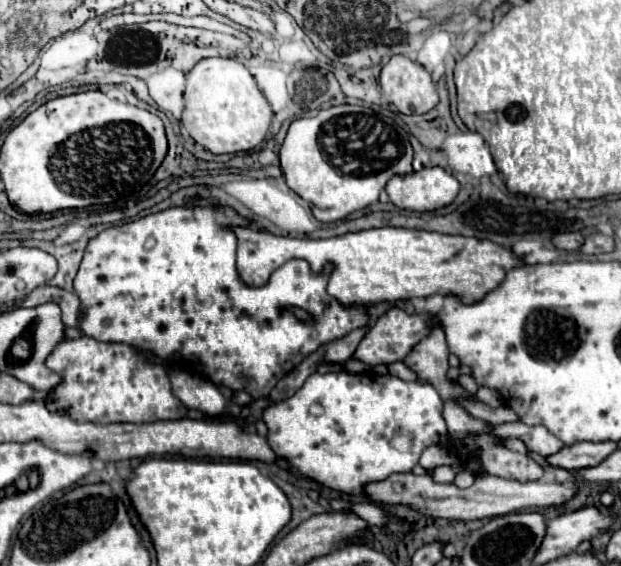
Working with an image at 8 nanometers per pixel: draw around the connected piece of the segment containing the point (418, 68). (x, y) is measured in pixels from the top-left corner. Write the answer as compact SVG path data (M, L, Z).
M393 55L381 69L379 85L389 103L405 115L427 113L439 103L431 75L423 65L412 61L410 55Z

